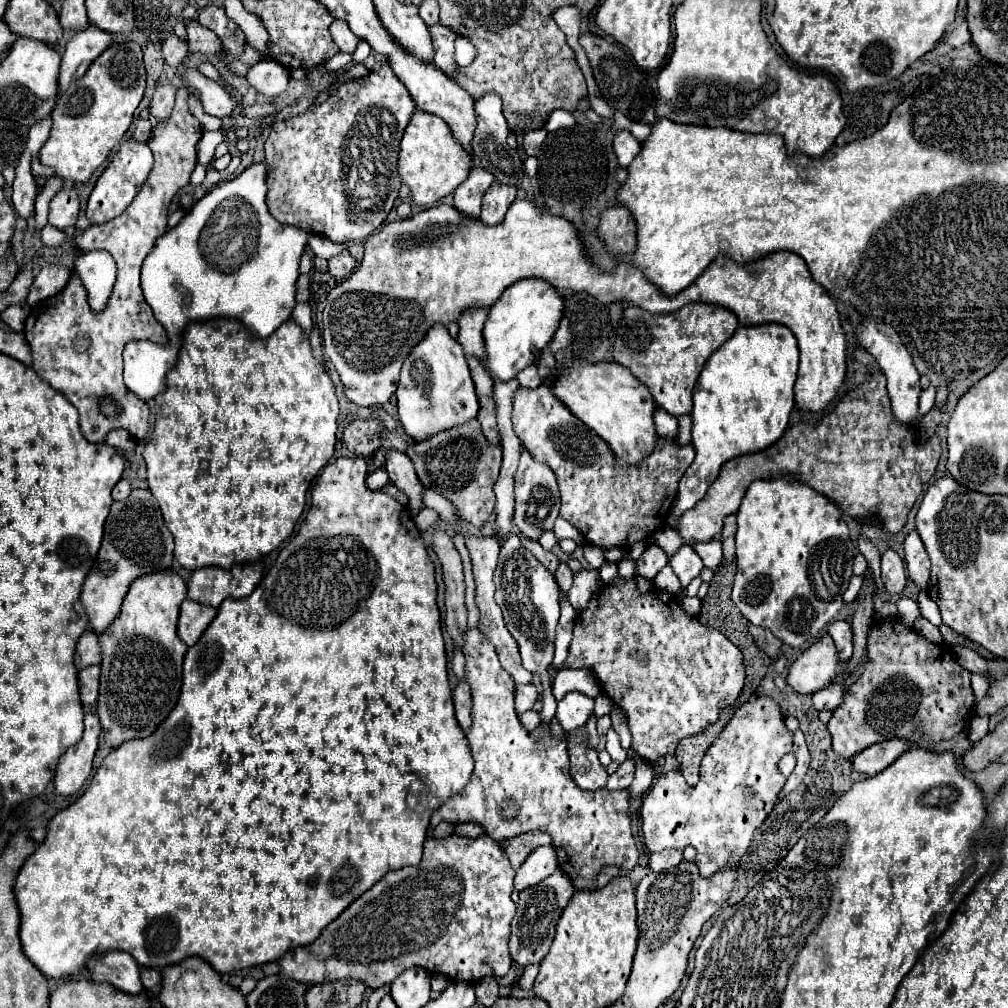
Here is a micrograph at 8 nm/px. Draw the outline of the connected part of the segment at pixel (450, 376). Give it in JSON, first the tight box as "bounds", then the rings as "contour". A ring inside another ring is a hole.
{"bounds":[396,323,478,441],"contour":[[[436,323],[436,327],[428,329],[428,335],[424,335],[424,339],[410,351],[400,371],[396,397],[400,423],[414,441],[428,439],[438,431],[452,429],[476,417],[478,397],[464,351],[460,343],[448,335],[444,325]]]}

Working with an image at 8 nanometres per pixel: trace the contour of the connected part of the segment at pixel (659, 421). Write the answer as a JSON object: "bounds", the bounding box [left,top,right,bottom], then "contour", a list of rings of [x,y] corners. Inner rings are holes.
{"bounds":[654,409,678,437],"contour":[[[662,409],[654,411],[654,427],[662,437],[676,437],[678,435],[678,421],[674,415],[668,415]]]}

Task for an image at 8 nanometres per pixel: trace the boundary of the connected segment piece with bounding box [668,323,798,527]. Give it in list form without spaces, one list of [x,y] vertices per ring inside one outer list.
[[[764,323],[764,325],[740,325],[728,343],[724,343],[704,365],[696,387],[694,387],[694,409],[692,409],[692,443],[696,449],[696,459],[684,473],[680,481],[680,489],[672,511],[668,515],[670,527],[676,527],[680,515],[692,509],[708,491],[712,481],[716,481],[720,467],[732,459],[746,453],[756,453],[770,447],[788,427],[790,411],[795,407],[794,384],[798,371],[798,345],[794,333],[780,323]]]

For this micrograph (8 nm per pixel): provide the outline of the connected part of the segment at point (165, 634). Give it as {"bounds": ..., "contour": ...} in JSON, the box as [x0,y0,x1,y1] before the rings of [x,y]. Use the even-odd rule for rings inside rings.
{"bounds":[96,571,188,749],"contour":[[[176,571],[142,575],[130,585],[118,619],[100,635],[104,659],[100,665],[102,675],[100,675],[100,695],[96,711],[104,727],[104,741],[112,749],[136,737],[150,737],[178,701],[182,685],[182,657],[186,655],[188,649],[188,645],[184,645],[176,635],[178,611],[184,599],[186,599],[186,583]]]}

